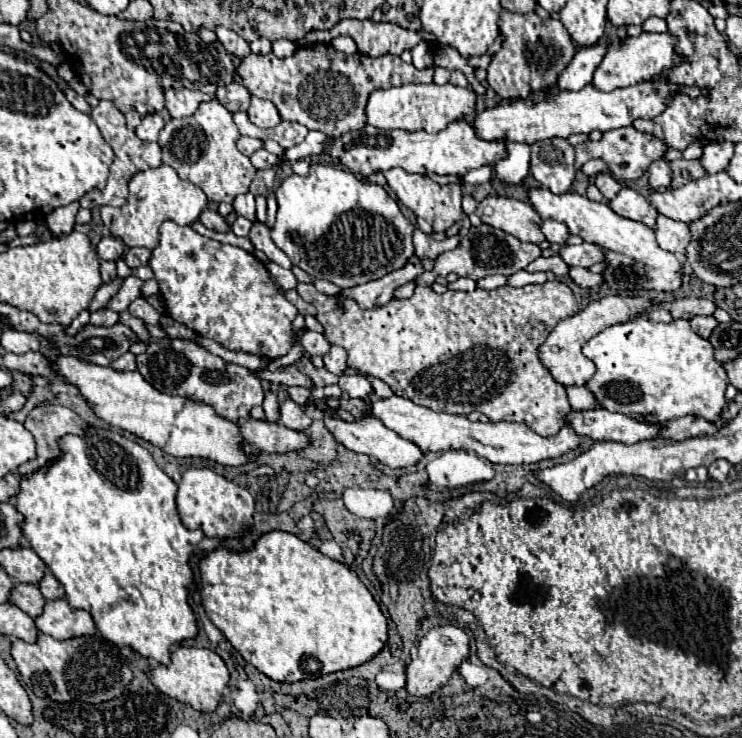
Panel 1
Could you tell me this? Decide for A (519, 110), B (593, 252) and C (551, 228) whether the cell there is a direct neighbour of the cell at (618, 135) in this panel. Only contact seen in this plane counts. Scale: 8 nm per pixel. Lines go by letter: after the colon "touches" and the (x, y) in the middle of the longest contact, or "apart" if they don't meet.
A: touches (616, 128)
B: apart
C: apart

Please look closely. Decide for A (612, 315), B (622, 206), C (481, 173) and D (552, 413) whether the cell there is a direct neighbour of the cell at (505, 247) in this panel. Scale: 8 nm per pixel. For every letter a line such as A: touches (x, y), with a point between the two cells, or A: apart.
A: apart
B: apart
C: apart
D: touches (424, 284)

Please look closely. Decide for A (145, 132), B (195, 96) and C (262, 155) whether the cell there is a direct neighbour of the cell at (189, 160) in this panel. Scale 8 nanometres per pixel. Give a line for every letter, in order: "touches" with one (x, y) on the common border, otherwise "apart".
A: touches (160, 131)
B: touches (194, 112)
C: touches (252, 164)

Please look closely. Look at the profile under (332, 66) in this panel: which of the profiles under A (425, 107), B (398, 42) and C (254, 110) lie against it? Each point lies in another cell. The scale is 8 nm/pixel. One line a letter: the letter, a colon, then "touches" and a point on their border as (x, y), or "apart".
A: touches (388, 88)
B: touches (377, 56)
C: touches (272, 103)

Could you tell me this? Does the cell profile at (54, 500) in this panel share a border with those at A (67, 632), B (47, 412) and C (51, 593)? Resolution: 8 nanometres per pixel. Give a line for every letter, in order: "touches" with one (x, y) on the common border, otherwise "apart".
A: touches (84, 611)
B: touches (60, 449)
C: touches (58, 581)

